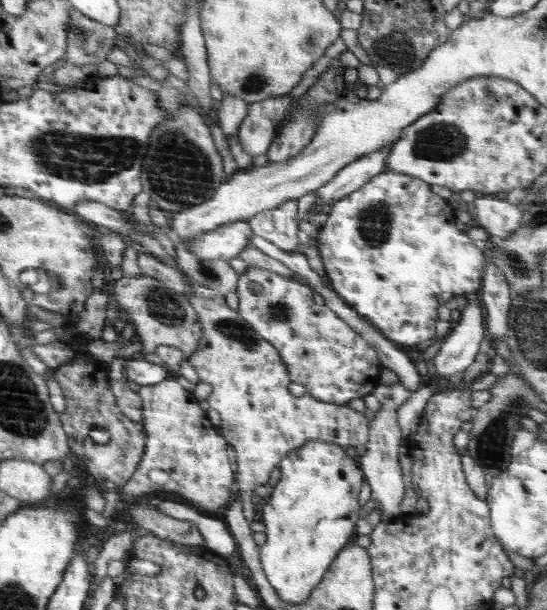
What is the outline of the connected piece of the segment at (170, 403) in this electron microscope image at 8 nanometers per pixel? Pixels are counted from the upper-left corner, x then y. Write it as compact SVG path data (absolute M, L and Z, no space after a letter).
M171 376L163 381L163 383L157 385L141 386L138 393L139 396L142 396L145 412L141 423L146 428L147 433L146 448L145 454L142 455L142 460L138 464L137 470L130 476L129 482L123 485L123 489L121 490L121 496L123 495L123 498L120 499L120 502L122 505L129 505L132 503L132 500L139 498L139 496L143 496L143 494L147 494L148 492L161 492L161 494L164 494L164 498L171 499L175 497L176 500L193 506L193 508L201 511L203 514L208 514L209 516L217 515L217 510L221 510L223 506L229 506L229 504L231 504L231 498L233 498L231 486L233 486L233 478L236 478L236 476L235 472L233 472L233 468L231 468L231 464L229 464L229 458L227 458L227 454L225 454L225 452L227 452L228 442L225 442L225 438L219 435L219 433L215 431L215 428L201 428L203 422L205 422L205 414L183 414L183 388L181 388L179 382L175 382L175 377Z

